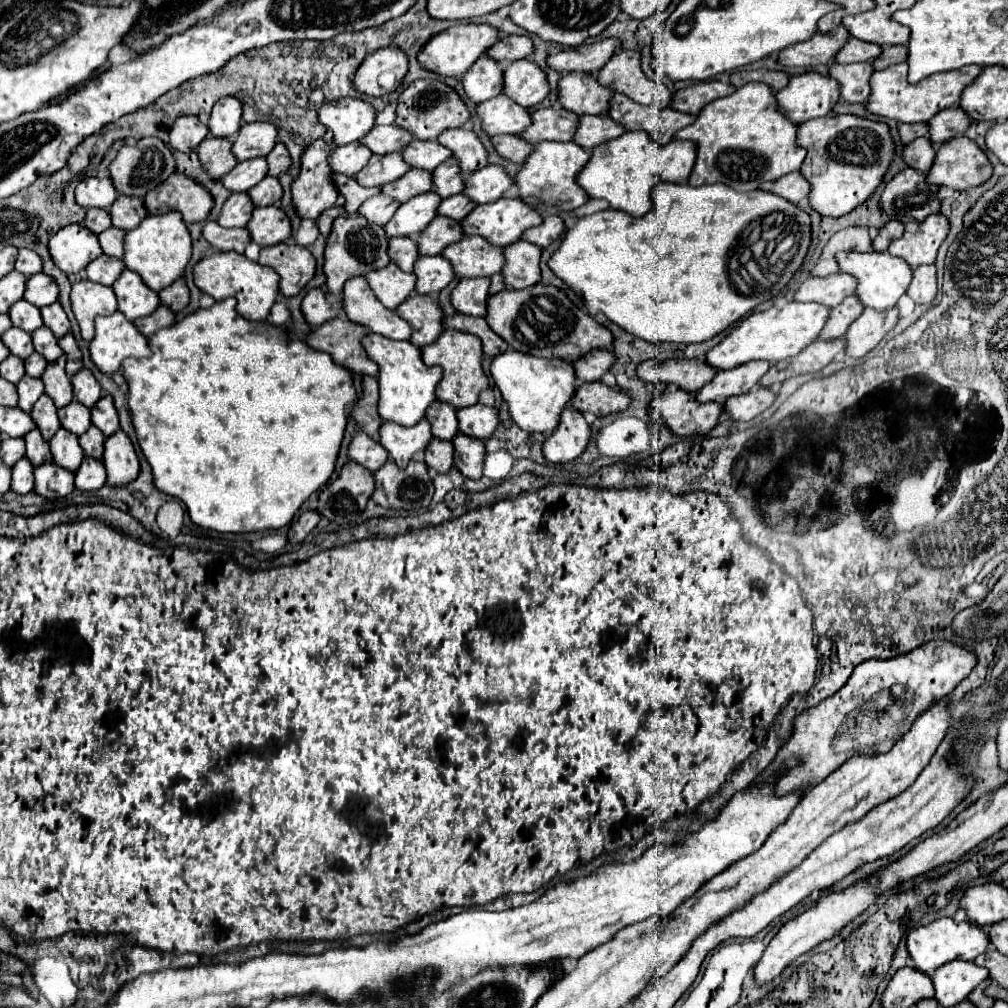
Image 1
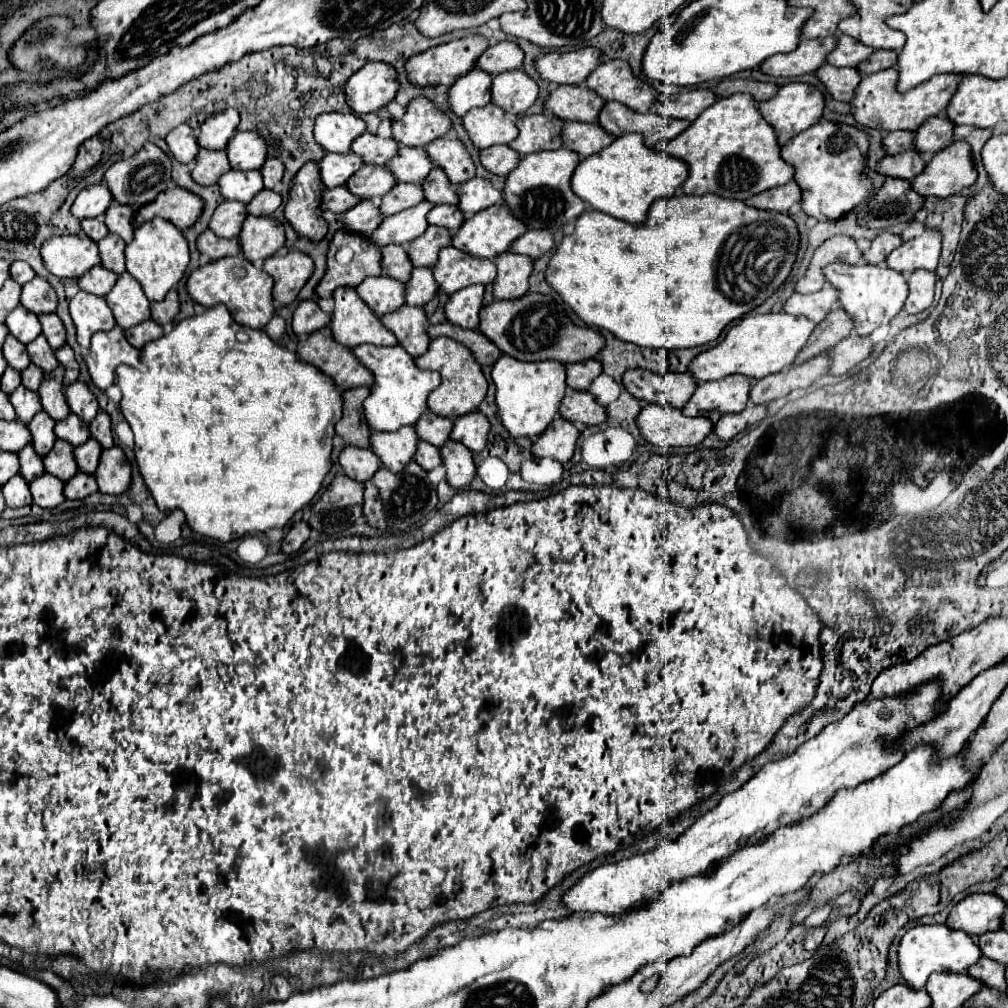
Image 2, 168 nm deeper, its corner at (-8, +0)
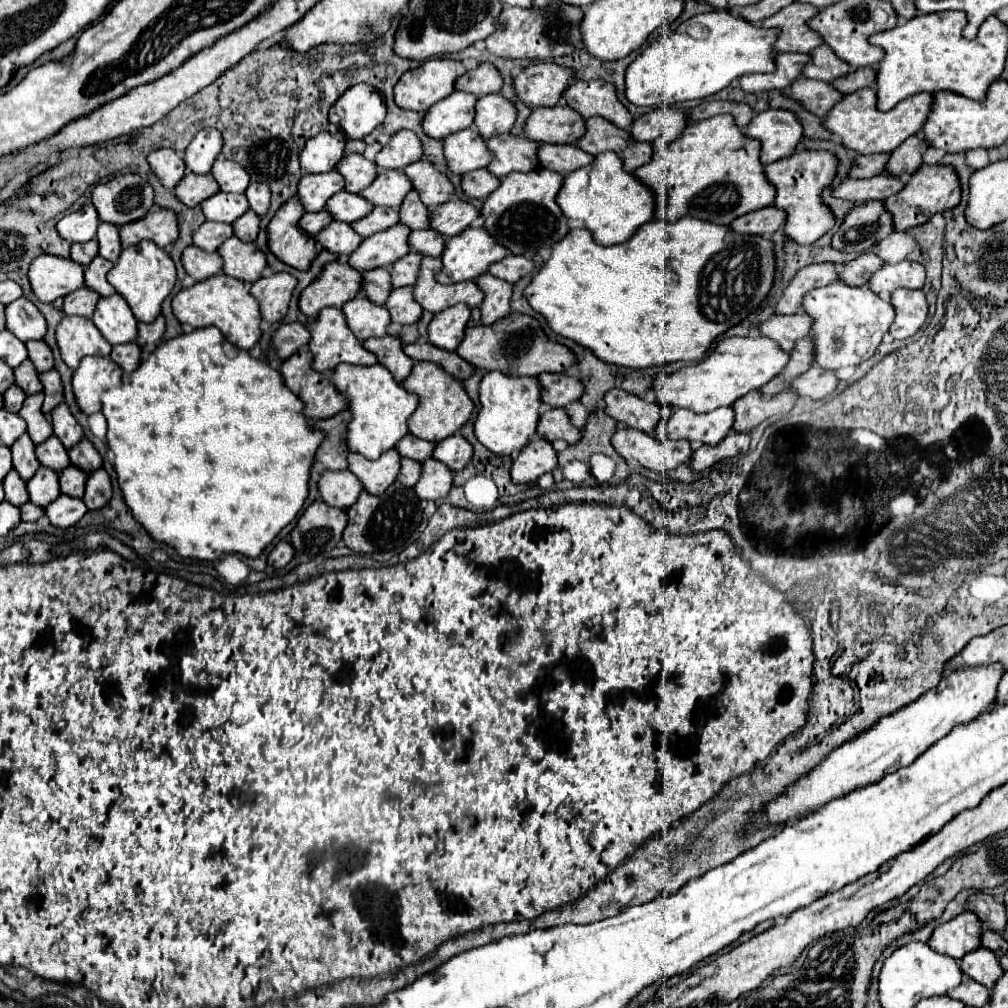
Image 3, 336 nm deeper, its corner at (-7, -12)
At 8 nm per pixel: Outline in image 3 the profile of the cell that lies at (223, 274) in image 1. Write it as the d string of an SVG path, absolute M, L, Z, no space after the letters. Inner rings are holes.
M216 274L208 280L196 282L194 286L180 290L172 300L172 312L180 324L190 324L192 328L216 326L224 338L242 348L250 350L260 340L260 308L256 298L250 296L250 284L242 284L240 280L226 278L224 274Z

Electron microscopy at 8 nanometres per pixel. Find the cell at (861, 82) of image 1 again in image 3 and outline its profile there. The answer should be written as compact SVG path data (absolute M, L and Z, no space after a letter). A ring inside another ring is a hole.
M798 78L784 94L800 102L808 112L816 114L818 118L824 118L828 110L842 98L842 94L838 94L838 90L834 90L830 84L808 78Z

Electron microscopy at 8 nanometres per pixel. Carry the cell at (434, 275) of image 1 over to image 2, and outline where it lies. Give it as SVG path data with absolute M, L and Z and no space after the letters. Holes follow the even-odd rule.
M415 268L411 274L411 280L407 282L405 302L409 306L425 306L437 292L439 292L439 286L435 286L431 268Z

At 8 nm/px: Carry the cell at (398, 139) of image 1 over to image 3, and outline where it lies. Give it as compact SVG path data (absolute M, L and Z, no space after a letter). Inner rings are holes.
M346 154L338 162L338 174L346 178L346 192L360 192L376 178L376 164L368 162L362 154Z

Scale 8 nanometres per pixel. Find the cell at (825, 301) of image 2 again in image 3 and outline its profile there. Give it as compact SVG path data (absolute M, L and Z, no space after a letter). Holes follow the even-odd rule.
M804 312L792 314L792 316L770 316L758 326L758 332L782 346L782 350L792 350L794 342L804 338L810 330L812 318L808 318Z

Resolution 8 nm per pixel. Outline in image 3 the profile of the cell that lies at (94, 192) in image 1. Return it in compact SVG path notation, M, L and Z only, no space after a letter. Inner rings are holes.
M86 202L78 212L66 214L58 224L56 224L56 232L60 238L76 244L76 242L88 242L96 236L96 228L98 228L100 220L98 214L94 210L94 206L90 202Z

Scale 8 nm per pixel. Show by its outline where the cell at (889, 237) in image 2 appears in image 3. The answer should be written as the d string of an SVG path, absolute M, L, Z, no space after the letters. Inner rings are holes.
M864 252L858 258L854 258L852 262L846 262L842 272L838 272L838 280L842 280L844 284L850 286L864 286L870 276L880 270L884 266L884 262L874 254L874 252Z

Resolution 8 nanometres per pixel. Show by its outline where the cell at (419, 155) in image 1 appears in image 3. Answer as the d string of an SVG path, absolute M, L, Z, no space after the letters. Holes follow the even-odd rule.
M380 170L376 180L368 188L364 188L360 194L372 206L398 208L402 204L402 198L410 190L412 190L412 184L402 170Z

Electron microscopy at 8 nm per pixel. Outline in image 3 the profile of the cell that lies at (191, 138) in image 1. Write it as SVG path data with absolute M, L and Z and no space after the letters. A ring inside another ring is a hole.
M160 148L148 154L148 166L164 188L174 188L184 176L184 160L170 148Z

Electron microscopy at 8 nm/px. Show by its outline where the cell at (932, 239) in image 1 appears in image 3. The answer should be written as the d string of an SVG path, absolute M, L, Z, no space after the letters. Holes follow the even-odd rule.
M898 262L898 264L884 264L874 276L868 280L868 288L880 296L890 296L896 288L918 290L924 286L926 270L918 262Z

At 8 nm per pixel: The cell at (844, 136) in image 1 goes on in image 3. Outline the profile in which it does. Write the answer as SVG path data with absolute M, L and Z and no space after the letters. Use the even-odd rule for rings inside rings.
M804 150L788 158L782 158L774 164L768 164L764 168L770 184L776 186L774 206L780 206L780 210L786 212L786 224L784 224L786 238L802 246L810 246L834 226L834 214L820 202L820 192L832 182L836 174L836 166L838 160L834 154Z

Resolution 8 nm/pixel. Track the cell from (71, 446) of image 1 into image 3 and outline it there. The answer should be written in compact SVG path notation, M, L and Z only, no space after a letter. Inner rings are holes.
M40 468L32 476L32 480L26 484L26 488L28 488L30 502L34 502L36 506L46 508L50 502L54 502L60 496L58 472L48 470L48 468Z

